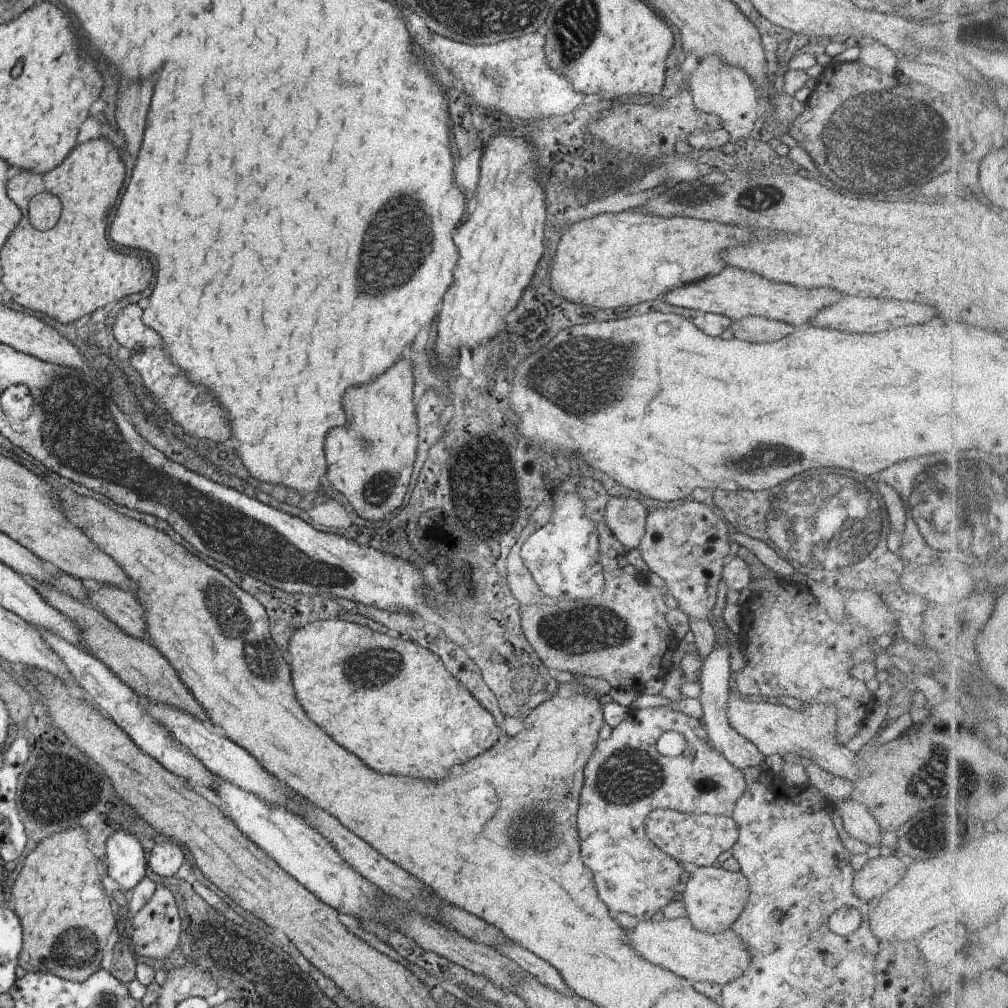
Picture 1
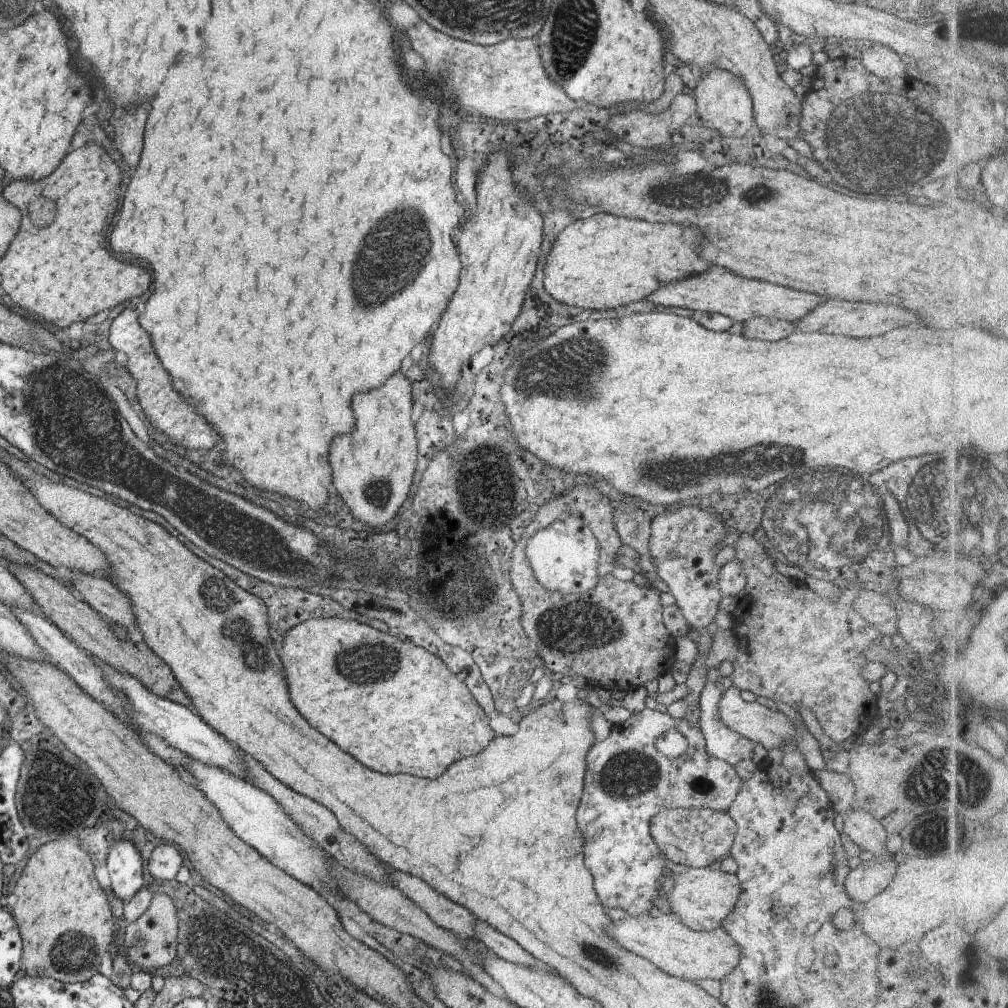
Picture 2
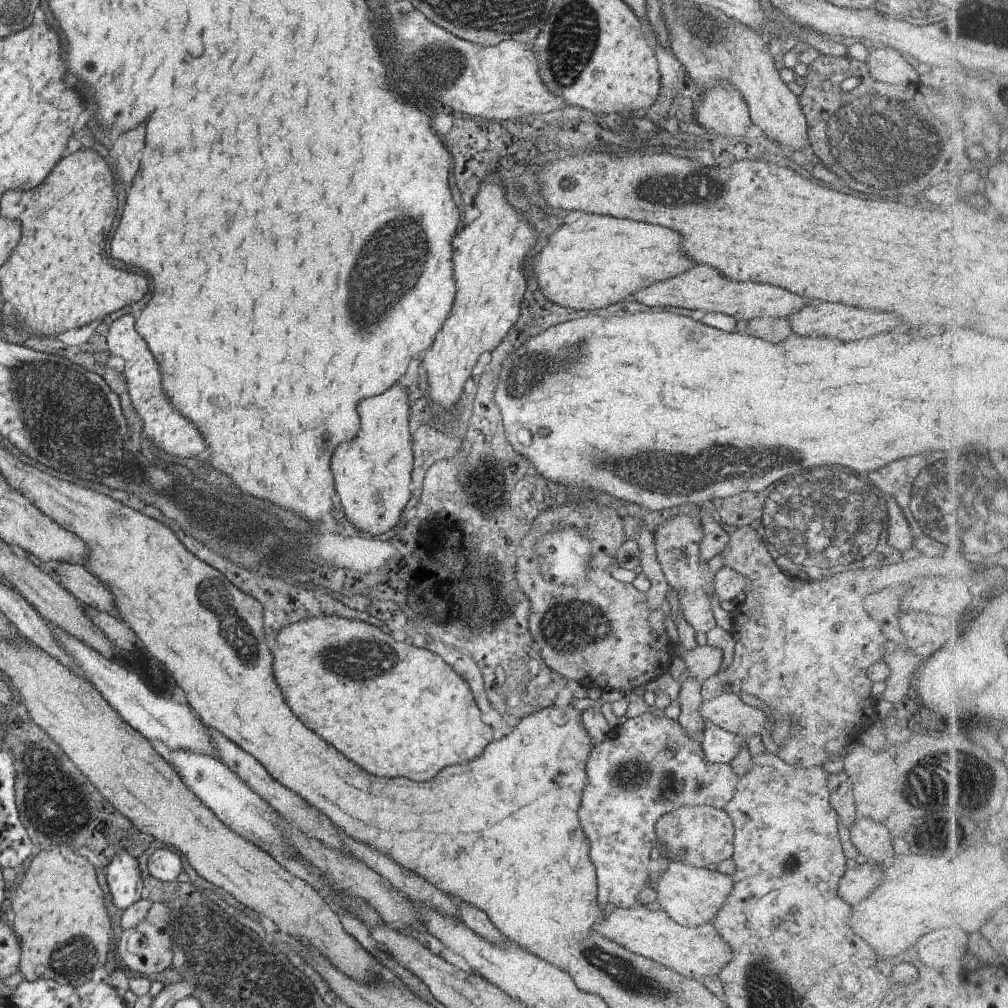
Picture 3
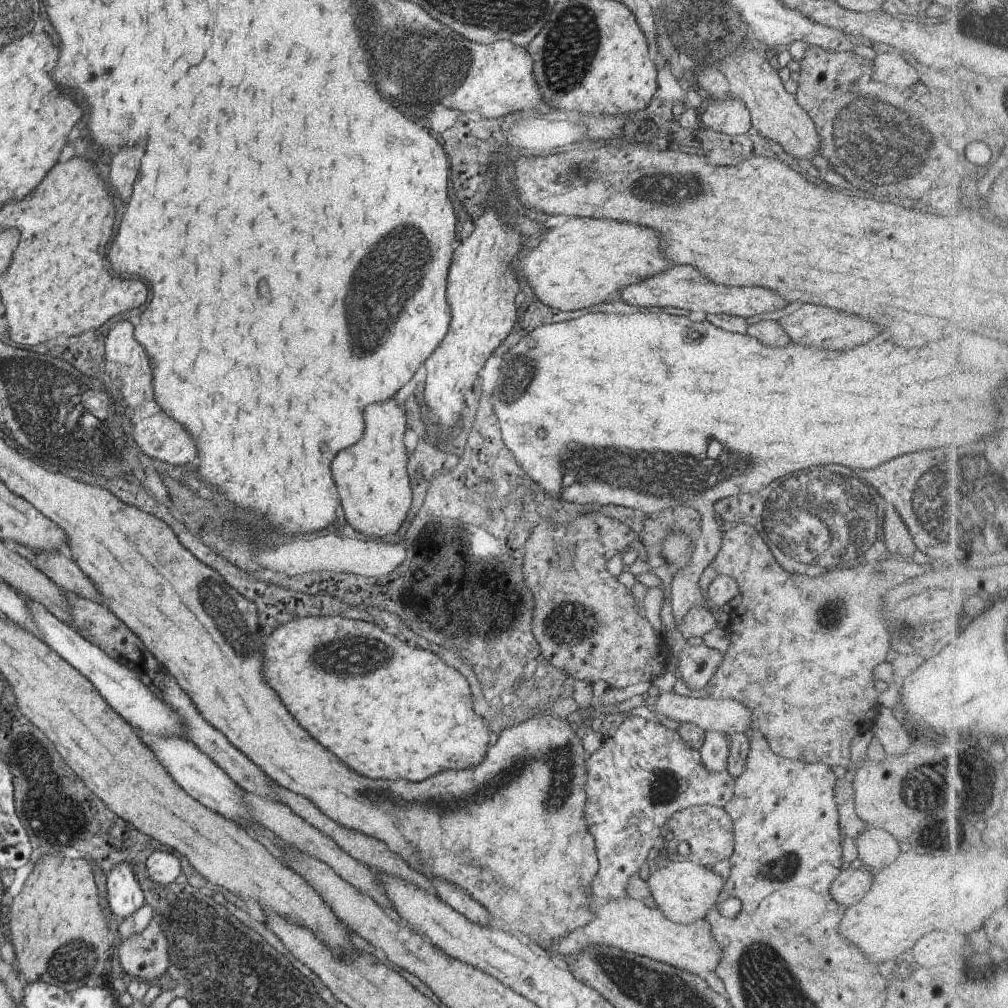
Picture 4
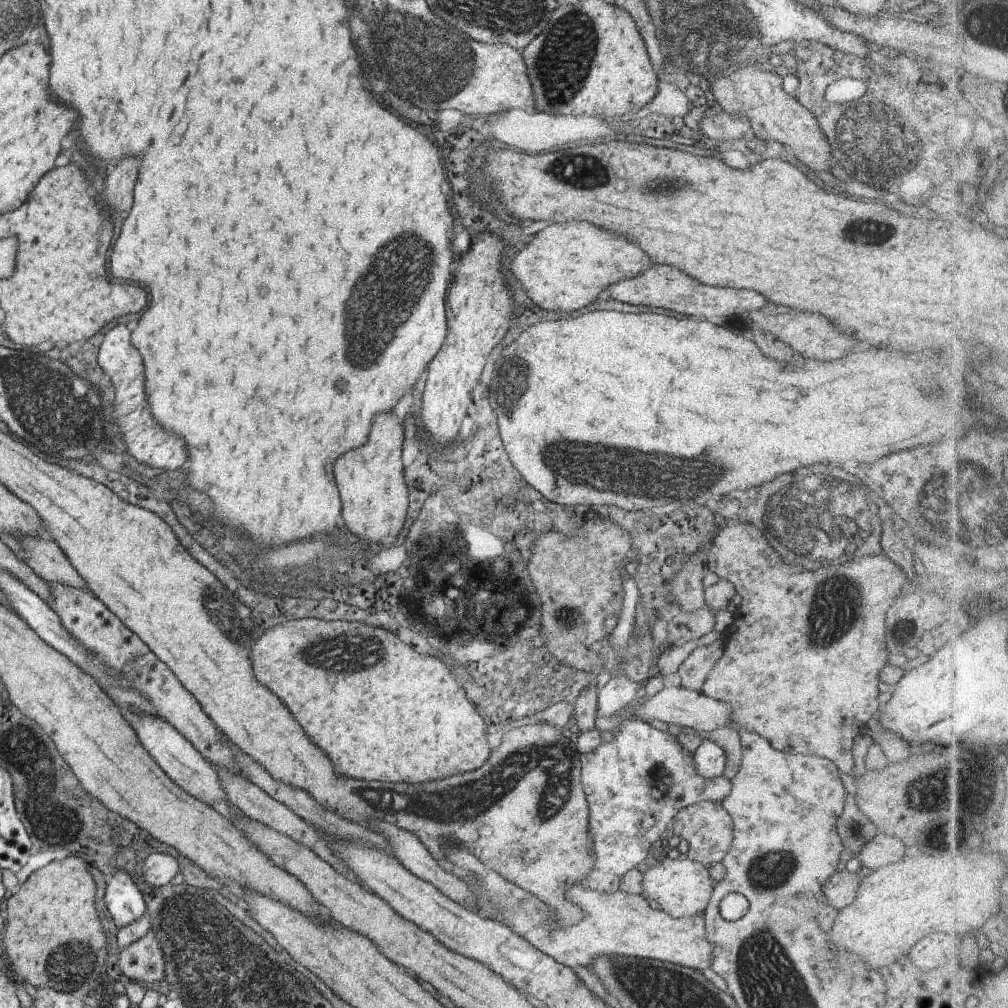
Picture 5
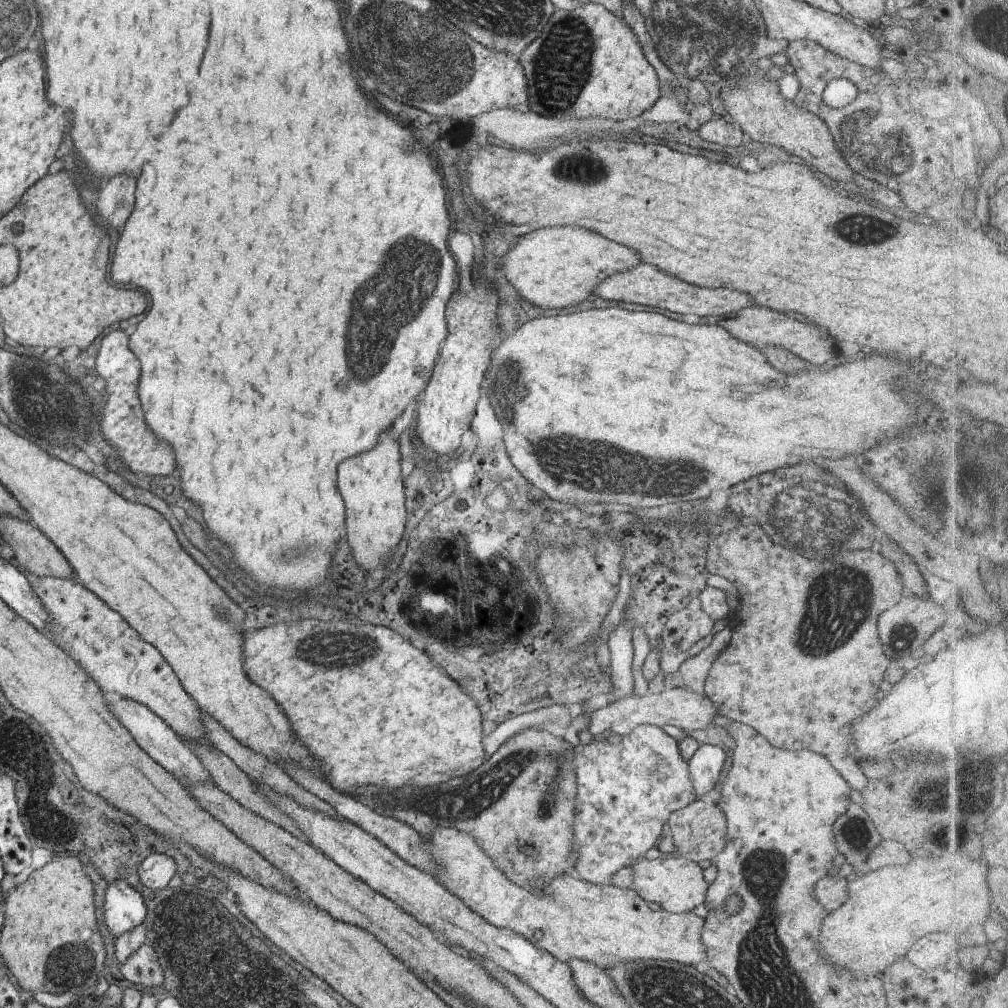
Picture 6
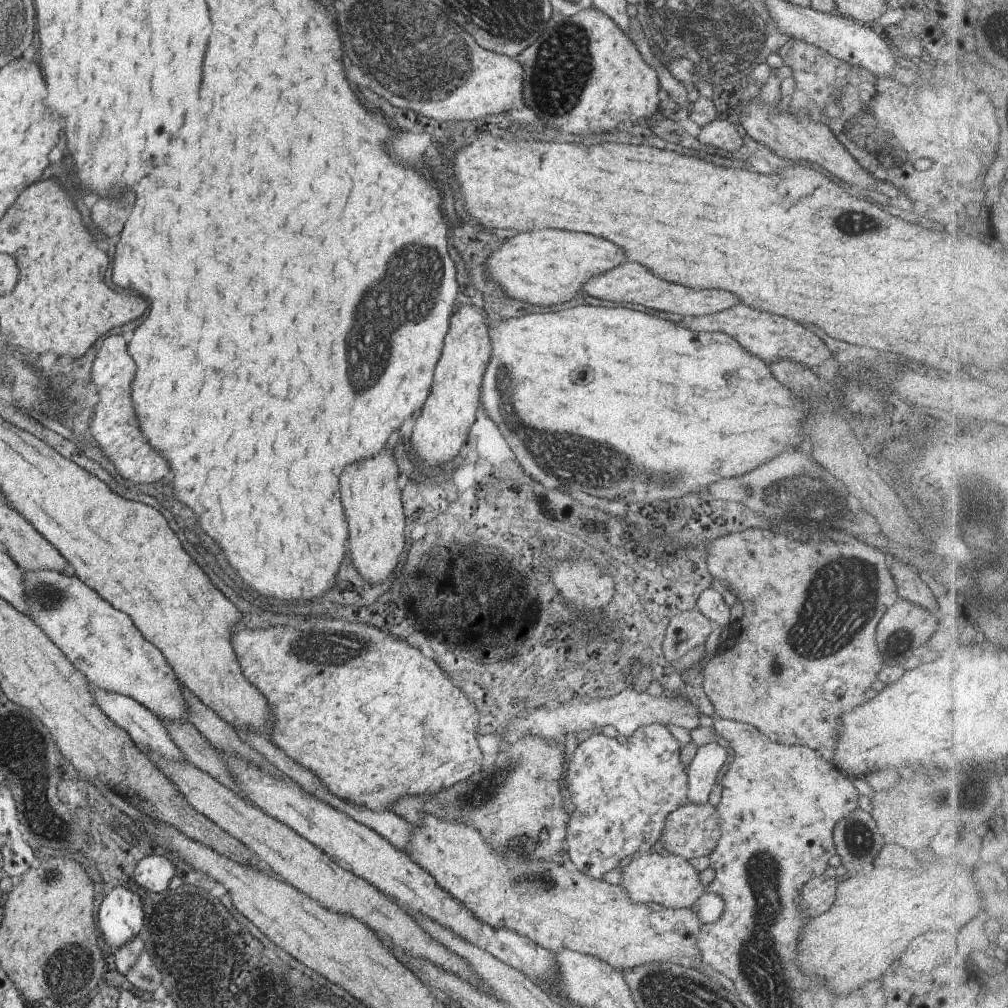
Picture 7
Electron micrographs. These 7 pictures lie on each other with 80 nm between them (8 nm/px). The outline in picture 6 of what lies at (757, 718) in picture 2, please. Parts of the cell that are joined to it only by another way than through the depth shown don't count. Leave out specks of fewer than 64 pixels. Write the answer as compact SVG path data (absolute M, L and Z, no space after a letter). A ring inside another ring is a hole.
M685 685L671 687L670 690L663 690L660 694L632 695L618 699L605 707L594 708L592 712L589 731L594 736L602 735L602 732L608 732L608 730L614 734L626 736L639 721L658 727L670 724L680 729L703 729L712 727L710 723L717 714L720 714L717 706L708 697L696 693Z

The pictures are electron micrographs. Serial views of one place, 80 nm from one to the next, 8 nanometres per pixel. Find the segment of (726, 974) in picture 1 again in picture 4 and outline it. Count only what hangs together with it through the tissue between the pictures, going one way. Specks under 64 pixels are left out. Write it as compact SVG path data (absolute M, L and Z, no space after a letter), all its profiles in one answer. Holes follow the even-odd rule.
M629 896L621 901L607 903L593 897L592 909L595 916L590 924L572 931L569 935L556 938L548 952L554 951L565 958L565 954L578 954L586 945L606 945L672 965L699 977L714 971L721 961L722 947L706 920L681 925L666 918L660 909L649 909L642 901L636 901Z

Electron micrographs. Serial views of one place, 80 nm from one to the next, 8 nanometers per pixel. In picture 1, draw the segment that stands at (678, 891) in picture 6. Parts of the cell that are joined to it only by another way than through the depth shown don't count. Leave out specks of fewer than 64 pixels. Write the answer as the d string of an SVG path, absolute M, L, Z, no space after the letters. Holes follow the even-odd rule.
M720 865L698 867L693 874L686 875L680 887L680 896L687 906L687 918L695 929L708 934L720 934L727 931L738 920L749 898L749 882L742 871L727 871Z

